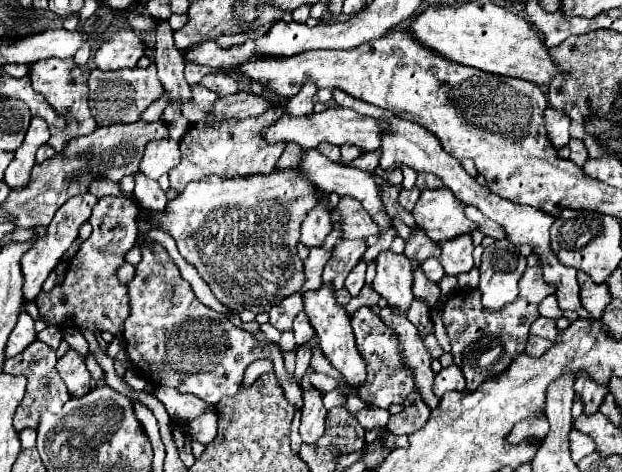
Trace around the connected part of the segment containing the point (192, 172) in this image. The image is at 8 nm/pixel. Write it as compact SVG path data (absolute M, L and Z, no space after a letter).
M272 106L268 112L256 116L256 118L246 118L246 120L226 120L226 122L212 123L207 130L207 124L200 122L188 128L188 132L180 140L180 152L182 152L182 162L172 168L168 178L170 188L176 192L182 192L188 182L202 180L210 174L222 176L222 178L236 178L236 176L252 176L252 174L270 174L274 170L276 160L284 152L286 144L268 144L262 138L262 130L276 124L286 114L284 108Z

